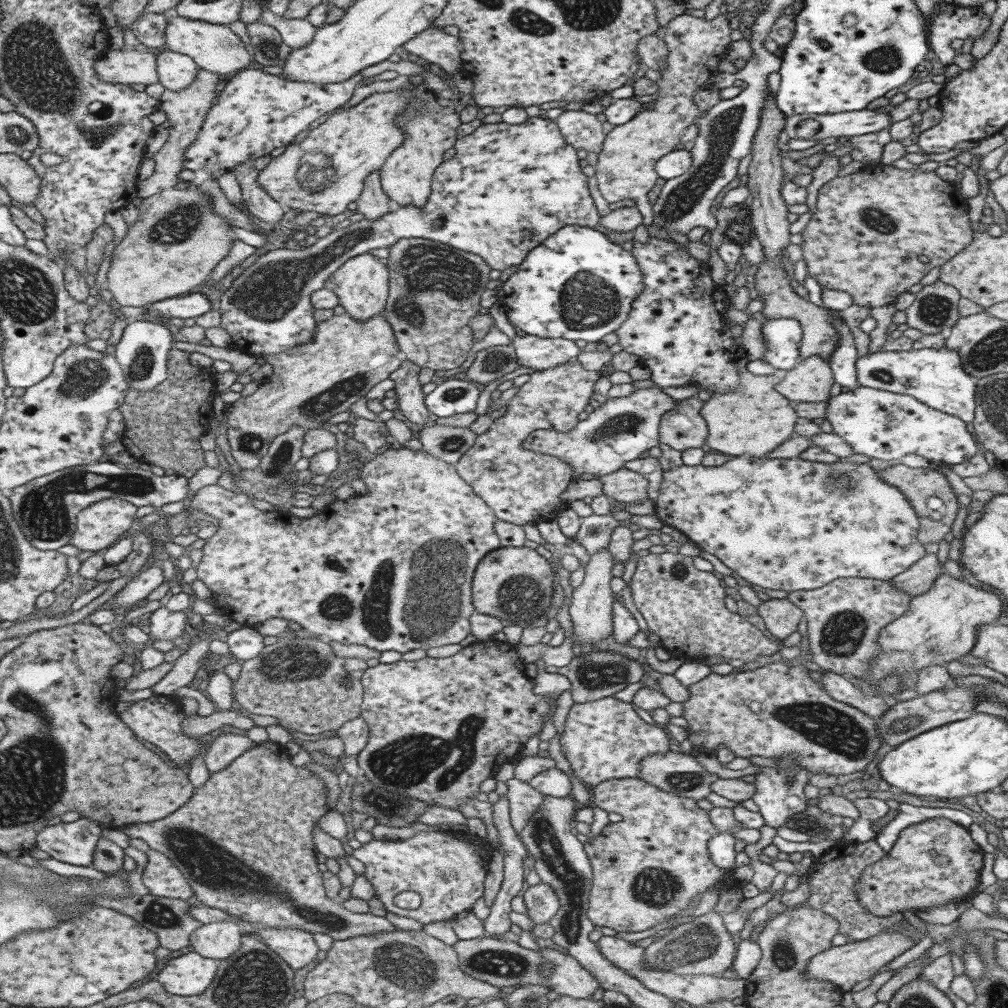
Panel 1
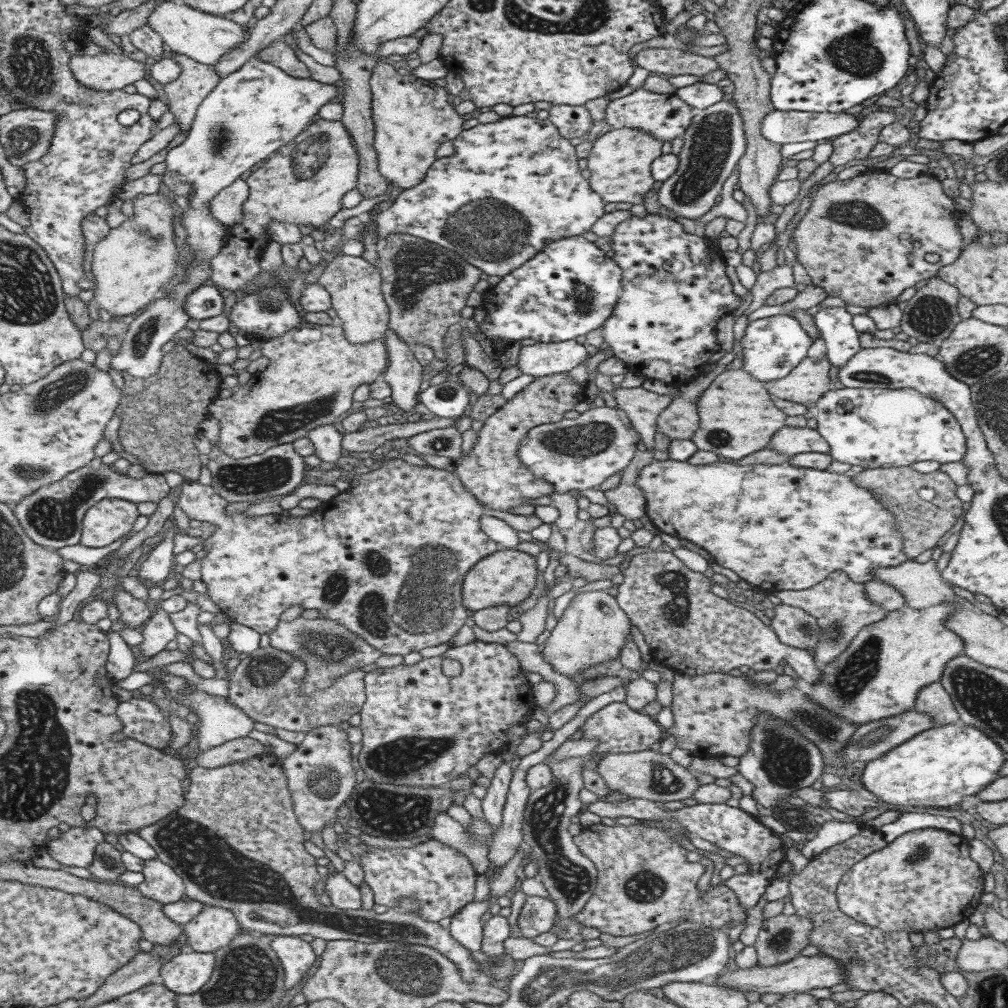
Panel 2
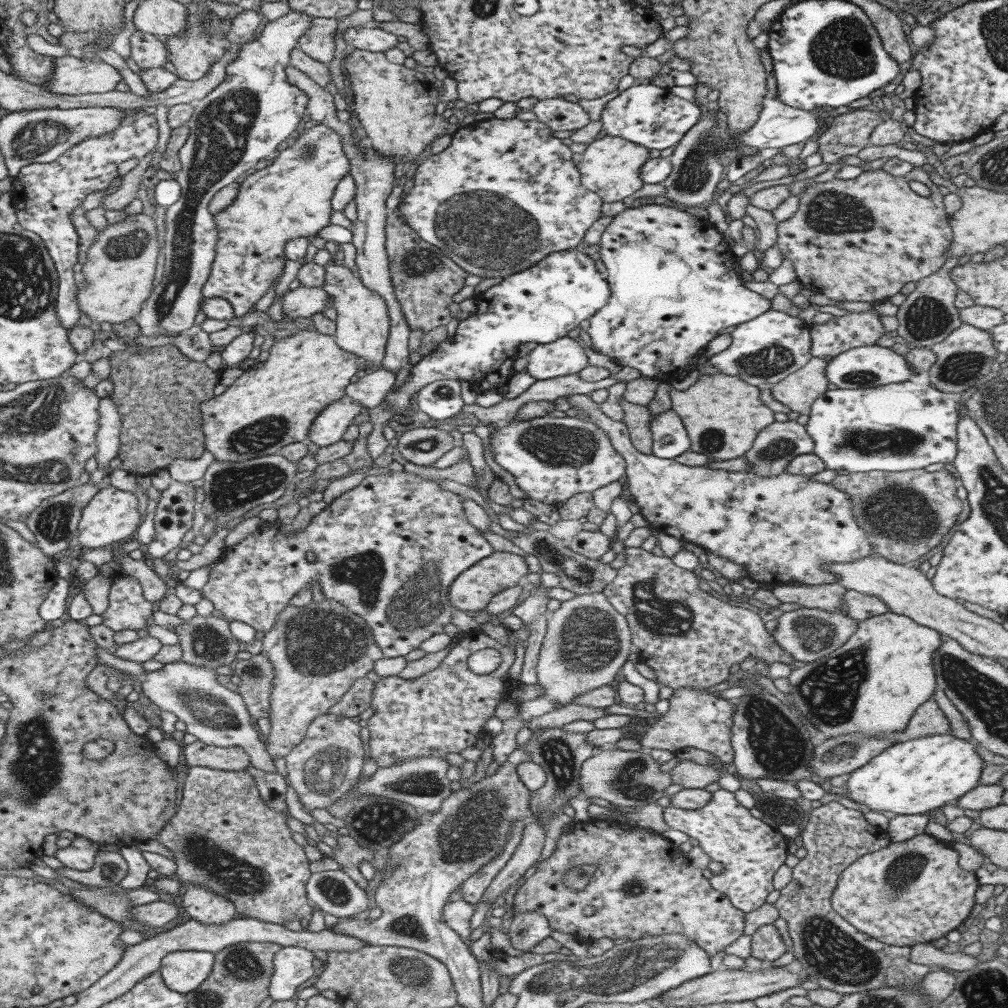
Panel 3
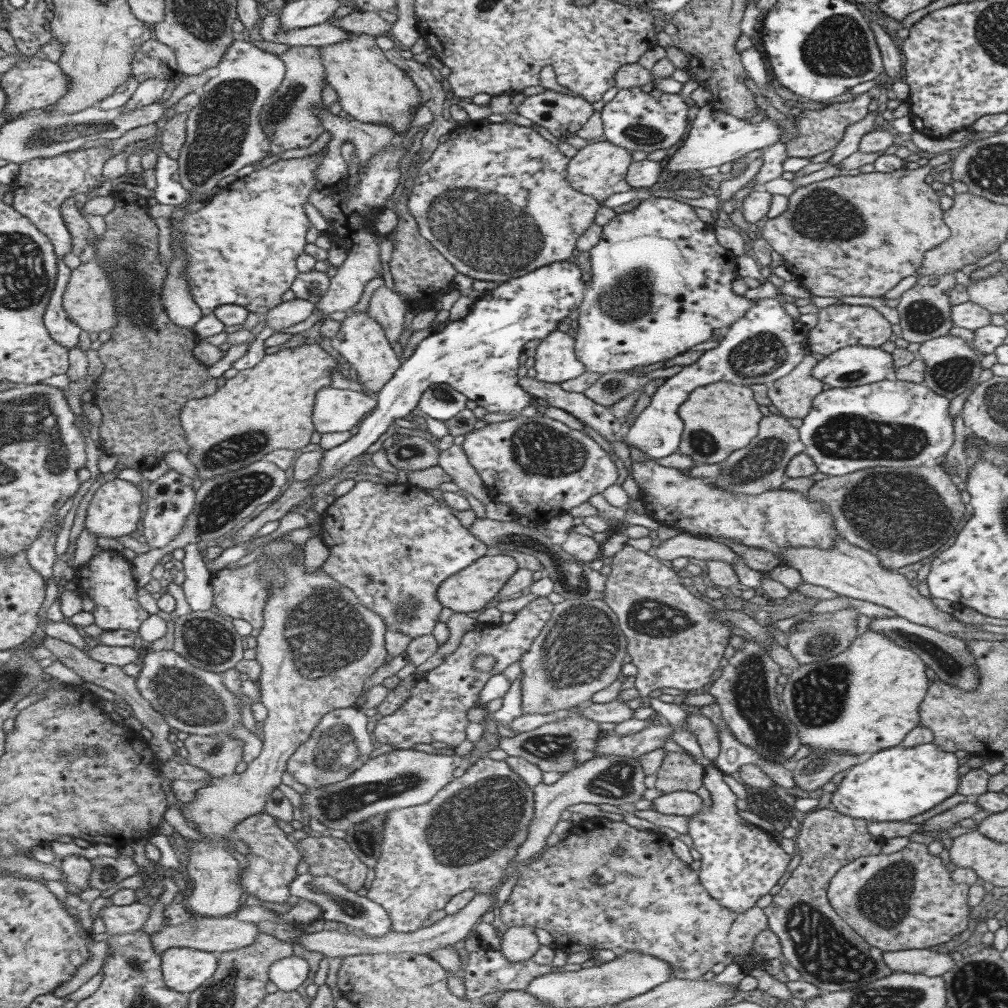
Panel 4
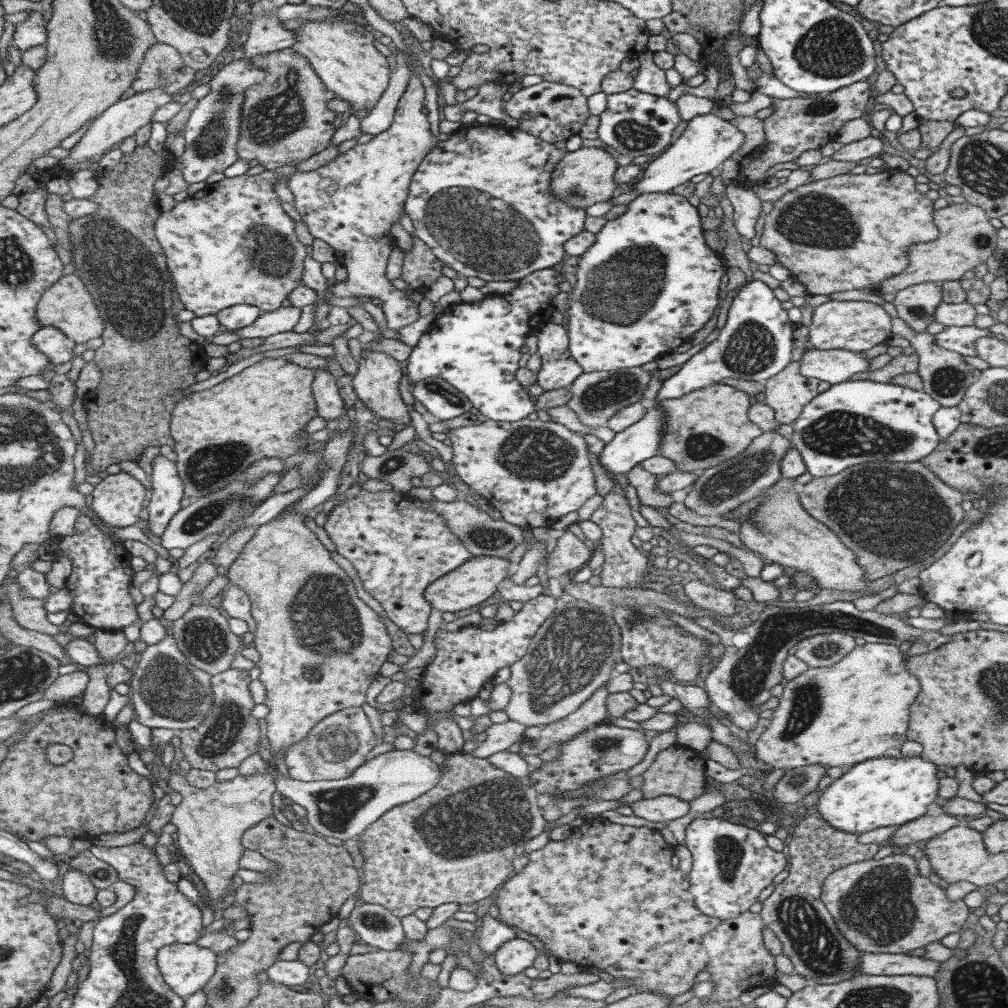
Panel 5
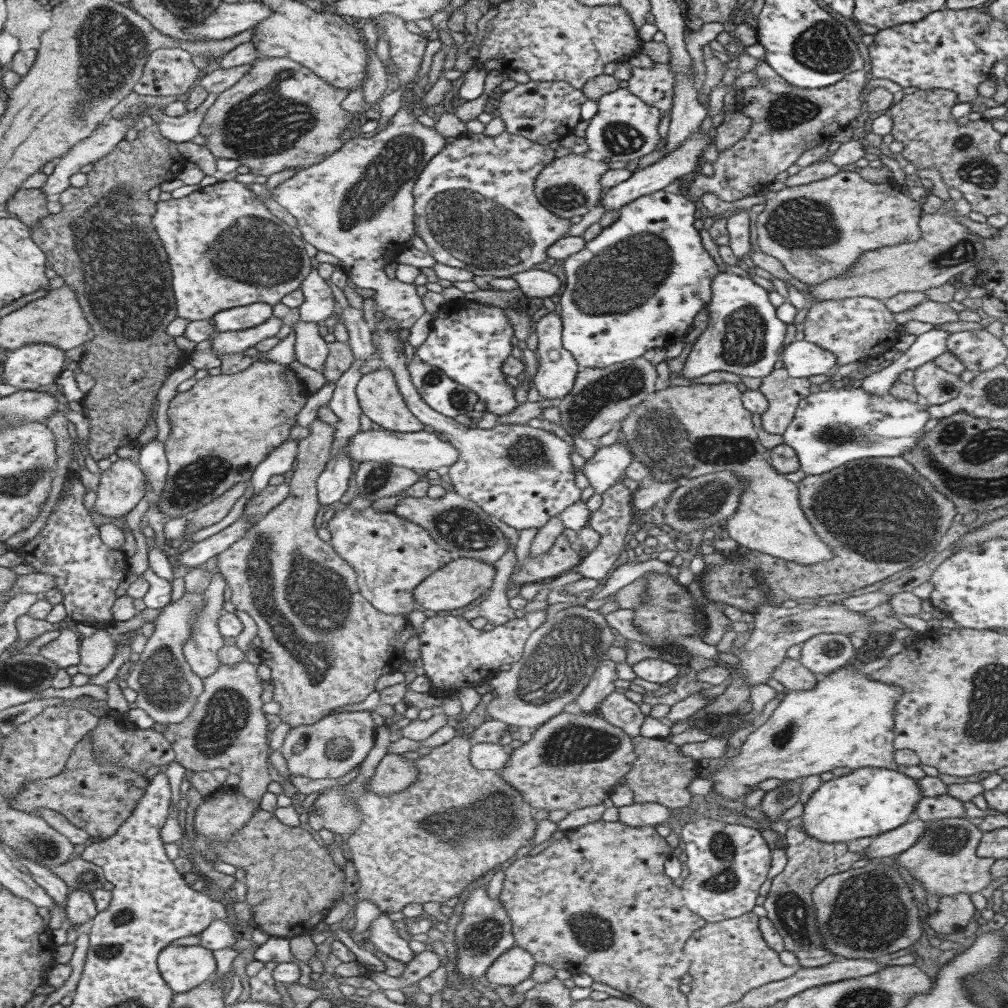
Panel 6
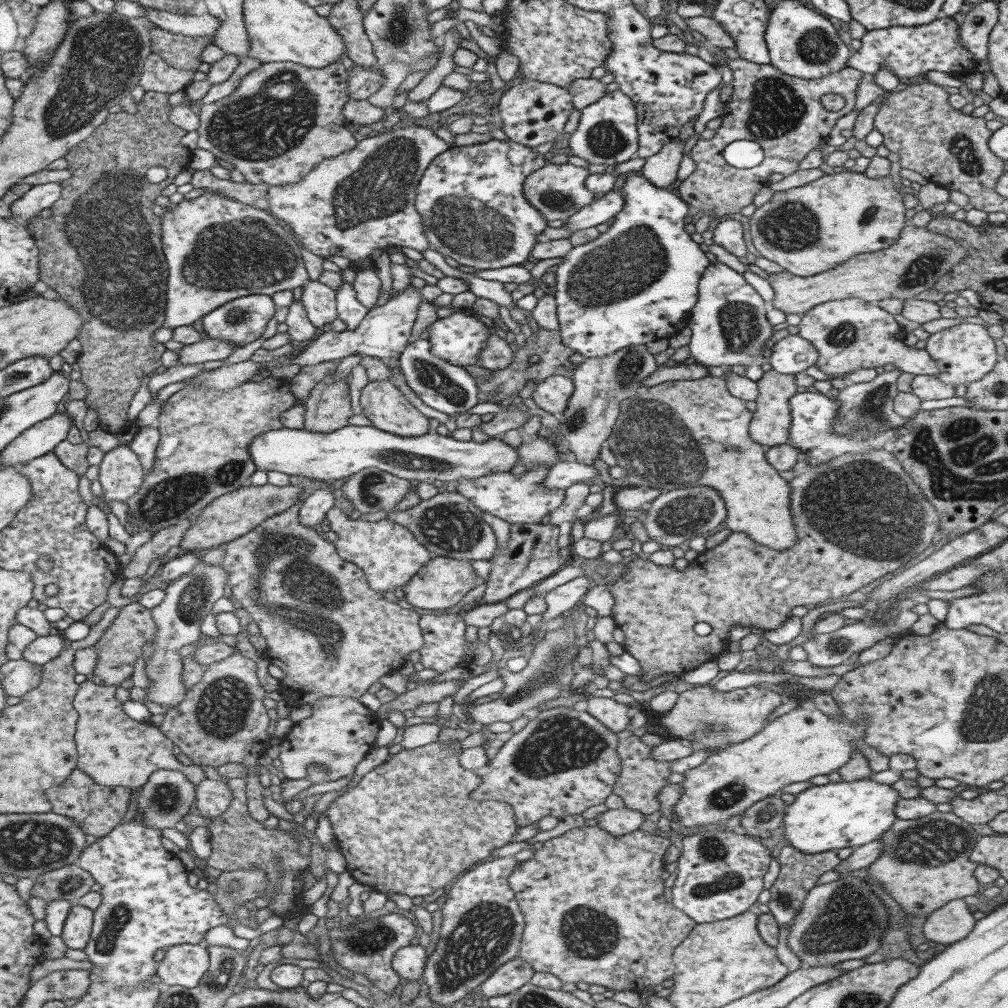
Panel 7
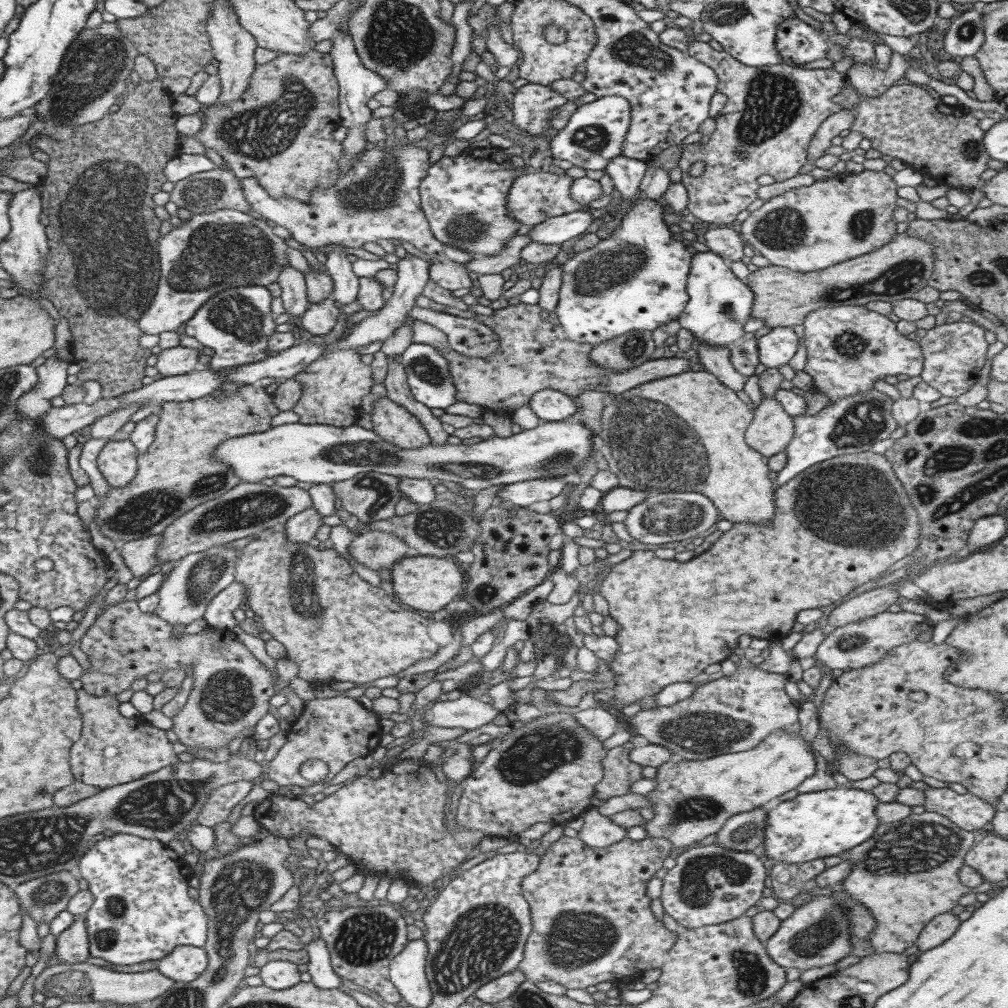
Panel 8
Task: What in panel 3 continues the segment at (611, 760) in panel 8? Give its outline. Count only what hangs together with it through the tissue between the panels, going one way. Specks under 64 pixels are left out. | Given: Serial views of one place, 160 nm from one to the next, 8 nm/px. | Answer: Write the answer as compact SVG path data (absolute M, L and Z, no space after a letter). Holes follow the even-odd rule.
M690 760L678 761L668 773L671 782L683 786L684 789L703 789L707 784L715 782L720 775L710 765L699 765Z

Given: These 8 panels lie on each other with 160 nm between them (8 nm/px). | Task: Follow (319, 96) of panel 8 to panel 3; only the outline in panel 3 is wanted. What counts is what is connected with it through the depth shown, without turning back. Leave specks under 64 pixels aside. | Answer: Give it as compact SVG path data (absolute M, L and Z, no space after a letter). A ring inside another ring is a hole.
M315 18L309 28L298 38L296 42L299 50L327 66L333 58L335 43L333 35L339 20L333 18Z

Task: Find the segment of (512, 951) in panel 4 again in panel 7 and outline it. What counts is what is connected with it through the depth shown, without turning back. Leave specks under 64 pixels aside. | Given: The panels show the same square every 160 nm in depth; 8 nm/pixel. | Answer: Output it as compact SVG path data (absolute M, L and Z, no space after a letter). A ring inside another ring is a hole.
M515 957L495 969L480 985L480 994L489 998L490 996L503 996L517 990L520 986L529 982L534 974L531 966L525 961Z

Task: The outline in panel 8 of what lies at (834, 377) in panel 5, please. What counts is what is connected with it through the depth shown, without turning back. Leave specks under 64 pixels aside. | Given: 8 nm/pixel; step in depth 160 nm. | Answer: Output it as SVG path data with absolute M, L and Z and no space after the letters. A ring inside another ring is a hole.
M771 327L765 335L756 339L758 362L766 368L778 368L795 354L797 336L792 327Z

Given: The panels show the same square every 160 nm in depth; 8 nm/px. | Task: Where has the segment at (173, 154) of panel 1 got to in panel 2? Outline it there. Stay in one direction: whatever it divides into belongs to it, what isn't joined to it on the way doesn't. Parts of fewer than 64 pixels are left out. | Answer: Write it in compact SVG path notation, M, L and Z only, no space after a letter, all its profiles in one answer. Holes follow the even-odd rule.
M175 53L173 61L181 67L181 74L173 83L162 87L174 123L180 126L180 131L186 131L192 124L197 105L220 79L214 66L199 64L184 54Z

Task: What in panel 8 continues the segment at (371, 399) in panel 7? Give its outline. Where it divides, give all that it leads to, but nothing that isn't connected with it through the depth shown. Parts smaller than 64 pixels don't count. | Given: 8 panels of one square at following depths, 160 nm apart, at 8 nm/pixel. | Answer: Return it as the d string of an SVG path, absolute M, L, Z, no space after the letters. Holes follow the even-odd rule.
M386 395L373 403L368 416L373 424L371 431L397 449L419 449L429 445L430 438L417 419Z

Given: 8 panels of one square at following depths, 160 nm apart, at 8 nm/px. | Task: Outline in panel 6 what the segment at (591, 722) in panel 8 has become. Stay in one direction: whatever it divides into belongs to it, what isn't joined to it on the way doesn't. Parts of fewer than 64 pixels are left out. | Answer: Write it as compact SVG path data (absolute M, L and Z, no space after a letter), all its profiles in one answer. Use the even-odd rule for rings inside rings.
M616 690L603 698L596 713L603 717L605 722L621 728L630 737L635 737L639 735L640 724L644 719L638 705L625 698L622 691Z

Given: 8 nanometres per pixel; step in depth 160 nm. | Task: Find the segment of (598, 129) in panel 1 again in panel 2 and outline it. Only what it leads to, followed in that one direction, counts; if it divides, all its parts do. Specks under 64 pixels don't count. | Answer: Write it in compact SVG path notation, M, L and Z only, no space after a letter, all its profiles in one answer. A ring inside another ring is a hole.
M551 105L547 114L558 133L567 140L584 138L591 128L591 117L584 105Z

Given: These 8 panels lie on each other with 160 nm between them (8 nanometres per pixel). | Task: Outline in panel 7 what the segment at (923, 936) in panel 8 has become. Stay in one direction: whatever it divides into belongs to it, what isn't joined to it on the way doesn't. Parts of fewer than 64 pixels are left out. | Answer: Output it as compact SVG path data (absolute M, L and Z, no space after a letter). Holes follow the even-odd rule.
M956 899L930 913L921 928L927 940L948 945L969 934L974 924L968 906L962 899Z

